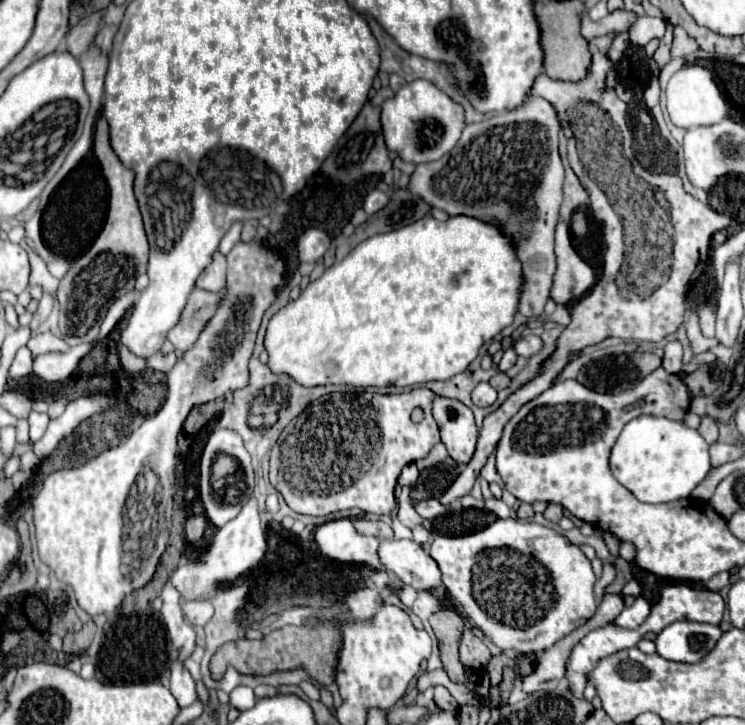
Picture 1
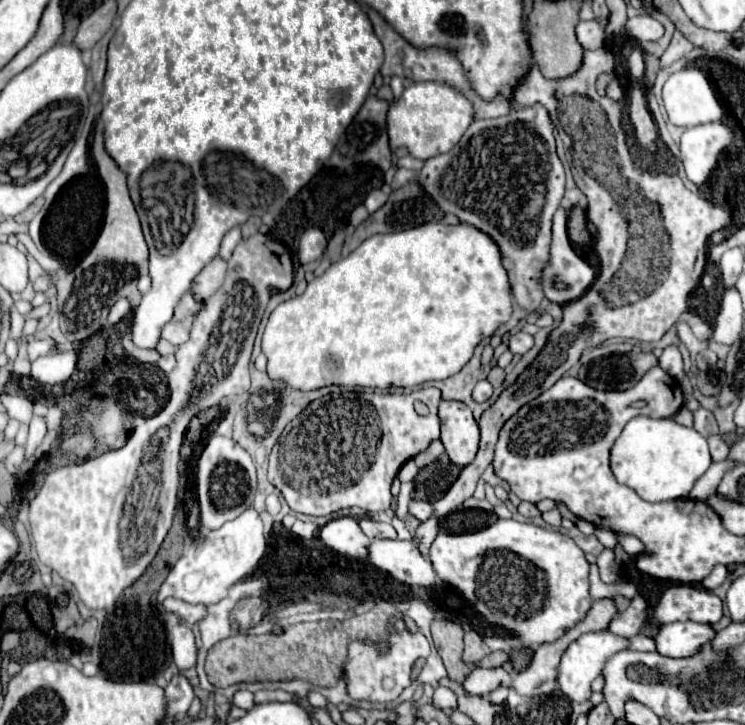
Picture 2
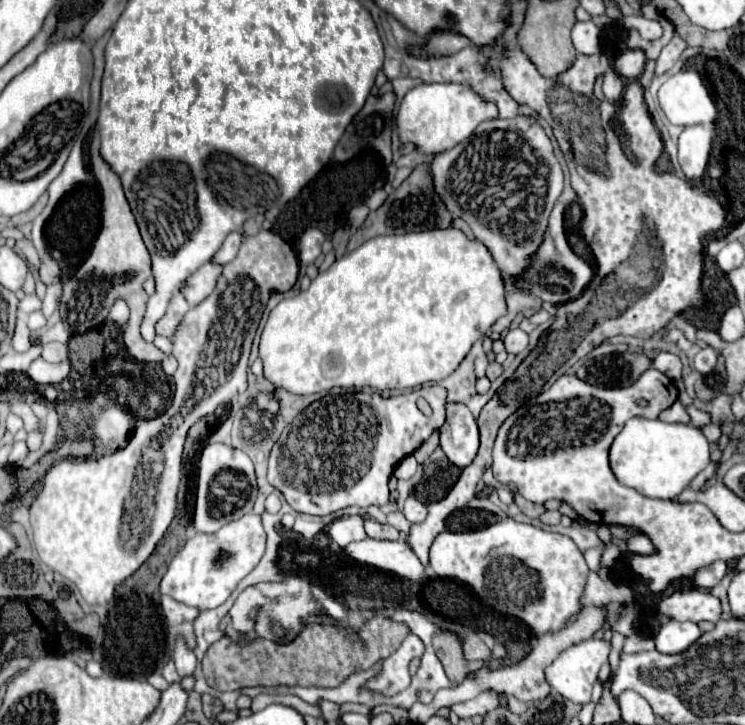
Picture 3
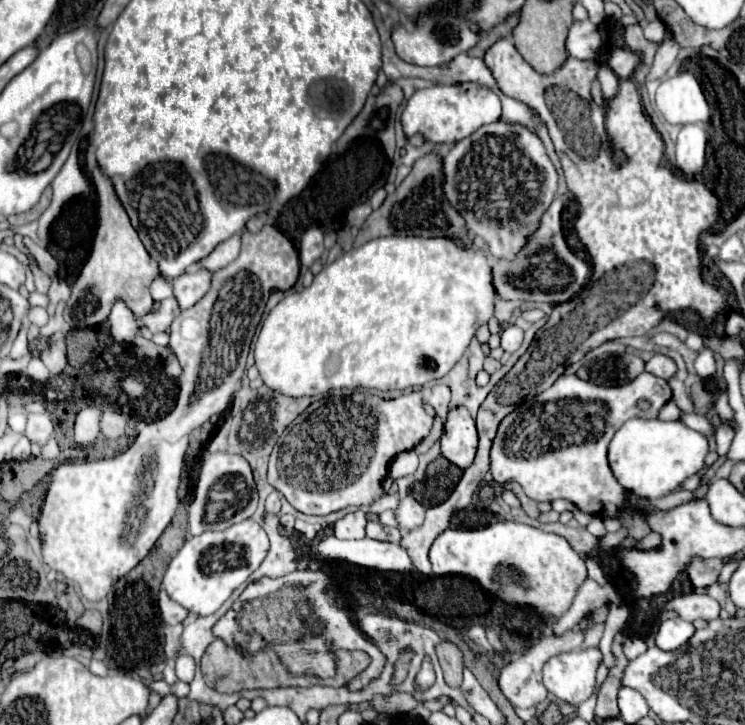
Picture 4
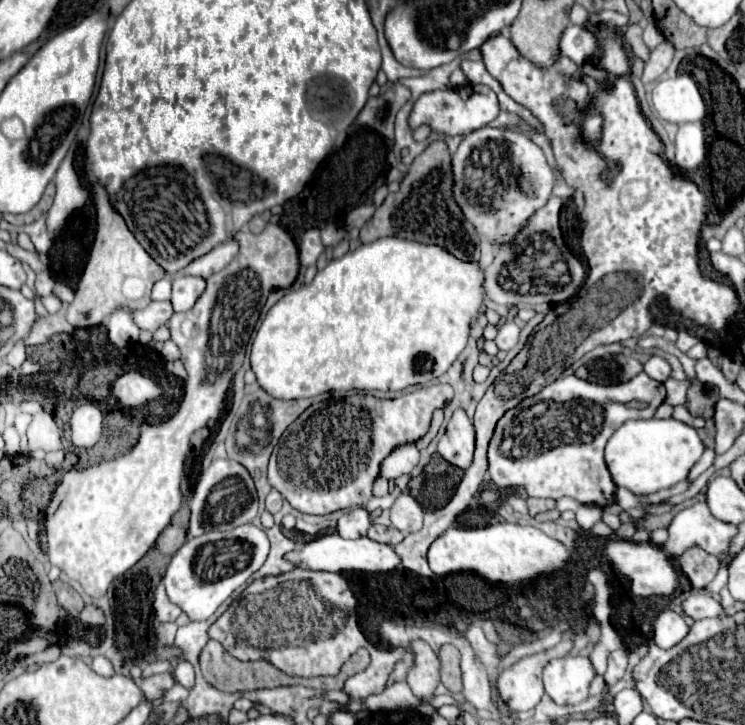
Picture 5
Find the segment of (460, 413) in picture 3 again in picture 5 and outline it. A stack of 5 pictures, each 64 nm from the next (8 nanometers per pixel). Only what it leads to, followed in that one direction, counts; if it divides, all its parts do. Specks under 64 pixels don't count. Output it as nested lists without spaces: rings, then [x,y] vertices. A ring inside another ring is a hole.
[[[456,410],[446,426],[444,436],[438,440],[438,454],[458,466],[468,468],[474,454],[474,426],[464,410]]]

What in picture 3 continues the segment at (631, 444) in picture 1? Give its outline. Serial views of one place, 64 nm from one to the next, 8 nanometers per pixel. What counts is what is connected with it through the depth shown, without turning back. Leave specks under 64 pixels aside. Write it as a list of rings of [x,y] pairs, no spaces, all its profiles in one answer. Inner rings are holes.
[[[630,418],[626,422],[626,426],[622,428],[622,432],[614,438],[612,448],[610,448],[610,466],[612,466],[612,472],[618,478],[618,482],[628,488],[634,488],[642,496],[660,498],[660,500],[670,500],[676,494],[680,494],[684,488],[688,488],[692,478],[698,472],[702,472],[708,464],[710,464],[708,440],[704,438],[704,434],[698,428],[694,428],[690,424],[668,424],[662,420]]]

